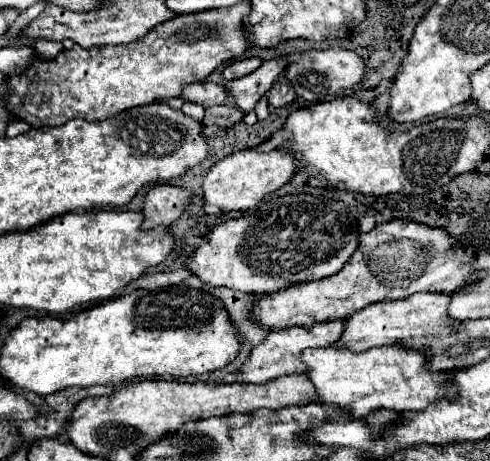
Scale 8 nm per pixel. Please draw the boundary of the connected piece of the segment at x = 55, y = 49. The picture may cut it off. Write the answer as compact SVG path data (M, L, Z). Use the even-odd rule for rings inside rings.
M36 41L36 55L40 59L54 59L62 49L64 47L58 41Z

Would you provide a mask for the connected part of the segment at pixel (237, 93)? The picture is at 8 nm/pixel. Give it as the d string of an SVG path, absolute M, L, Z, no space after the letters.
M264 61L254 73L242 77L242 79L234 79L234 81L226 81L224 87L228 91L228 97L232 99L232 103L240 109L240 111L254 111L258 99L272 87L272 83L282 75L282 67L286 67L286 61Z

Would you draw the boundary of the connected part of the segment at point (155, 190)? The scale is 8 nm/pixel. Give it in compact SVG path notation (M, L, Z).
M156 185L146 193L144 215L146 221L142 225L144 231L154 227L170 227L192 203L192 193L188 189L176 185Z

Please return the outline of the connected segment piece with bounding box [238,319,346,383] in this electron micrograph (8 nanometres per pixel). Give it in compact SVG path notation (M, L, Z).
M334 319L334 321L318 321L318 323L312 323L310 327L296 325L296 327L272 331L258 347L252 349L252 355L246 359L246 363L238 371L238 381L240 383L266 383L266 381L276 379L280 375L304 373L306 365L302 363L302 351L308 347L330 347L330 345L334 345L342 335L344 325L346 325L346 319Z

